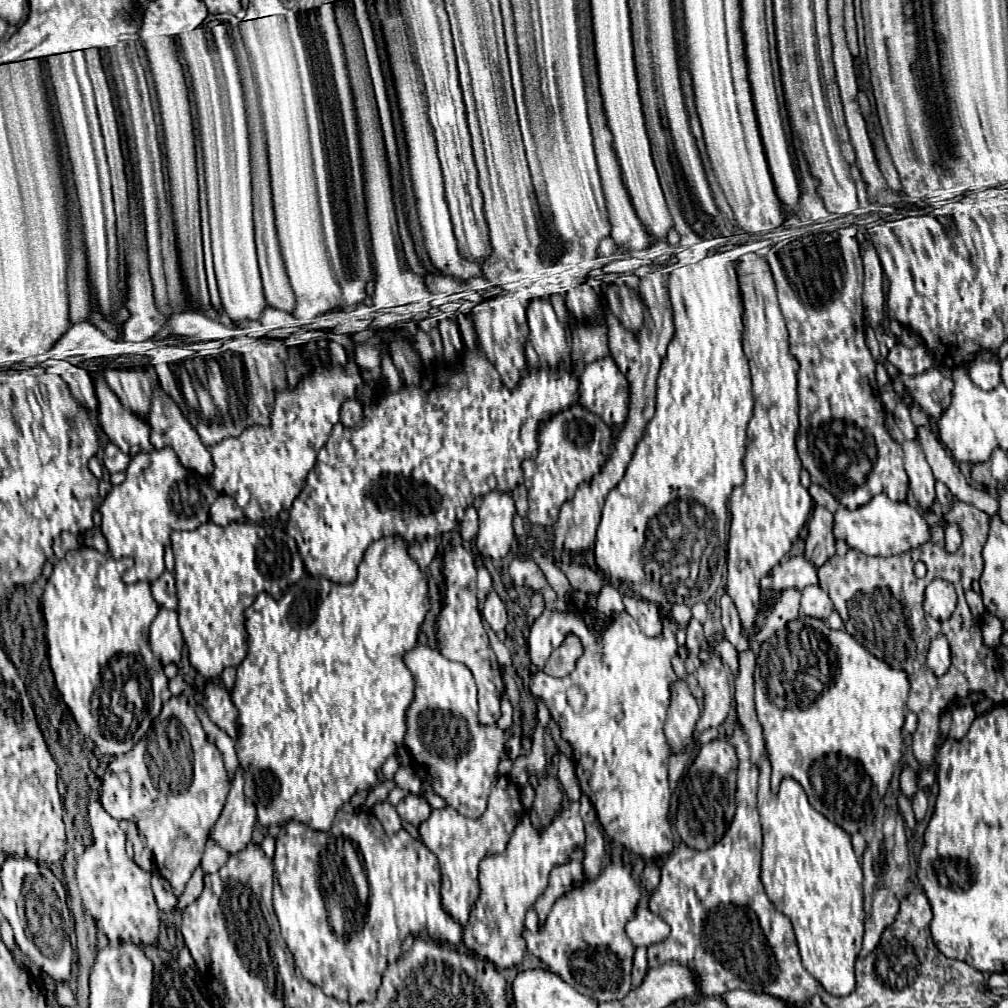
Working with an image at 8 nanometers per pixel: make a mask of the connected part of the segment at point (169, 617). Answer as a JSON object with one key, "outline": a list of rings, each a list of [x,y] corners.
{"outline":[[[159,609],[159,615],[155,617],[155,621],[151,625],[149,643],[151,643],[153,653],[161,659],[163,665],[177,663],[181,659],[183,635],[179,629],[177,611]]]}

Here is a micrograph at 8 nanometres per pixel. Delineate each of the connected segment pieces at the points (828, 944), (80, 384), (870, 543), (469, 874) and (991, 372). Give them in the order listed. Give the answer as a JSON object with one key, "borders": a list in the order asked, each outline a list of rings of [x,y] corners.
{"borders":[[[[763,755],[759,763],[759,793],[757,793],[757,809],[763,825],[761,881],[773,905],[791,919],[805,969],[825,987],[827,993],[835,997],[849,995],[855,989],[853,965],[862,946],[863,919],[865,919],[863,889],[861,889],[863,871],[859,858],[853,853],[851,837],[839,825],[831,823],[827,817],[823,817],[811,807],[803,787],[795,779],[785,777],[781,781],[779,793],[773,795],[769,789],[769,775],[771,775],[771,763],[769,757]]],[[[49,359],[45,363],[41,363],[41,367],[47,373],[57,373],[59,377],[63,377],[63,381],[69,385],[71,393],[81,393],[81,397],[75,397],[85,409],[93,411],[97,407],[97,399],[95,399],[95,391],[93,391],[93,381],[89,377],[89,373],[85,369],[79,369],[67,361],[57,361],[57,359]]],[[[885,493],[875,495],[867,505],[859,509],[845,509],[841,507],[835,513],[835,539],[845,539],[849,547],[859,549],[865,555],[897,555],[909,549],[915,549],[931,539],[931,527],[923,517],[921,509],[909,507],[903,503],[893,503]]],[[[499,775],[495,785],[491,785],[489,807],[479,819],[467,819],[459,815],[455,809],[435,809],[431,817],[419,825],[421,841],[429,851],[433,851],[441,865],[441,899],[443,909],[461,925],[467,925],[469,913],[475,907],[481,889],[479,889],[479,861],[489,855],[503,853],[505,843],[511,837],[513,827],[517,825],[519,813],[523,811],[519,789],[509,781],[509,777]]],[[[971,361],[969,377],[981,389],[991,391],[1001,383],[1001,365],[999,361]]]]}

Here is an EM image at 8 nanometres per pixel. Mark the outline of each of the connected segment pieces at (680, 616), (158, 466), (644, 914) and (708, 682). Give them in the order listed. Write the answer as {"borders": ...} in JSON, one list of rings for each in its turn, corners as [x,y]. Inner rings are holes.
{"borders":[[[[675,604],[671,610],[671,617],[678,625],[687,625],[692,618],[691,609],[685,604]]],[[[169,447],[153,449],[151,453],[139,453],[131,459],[127,479],[115,485],[101,503],[103,523],[101,529],[109,543],[109,551],[115,559],[133,557],[134,565],[123,574],[127,584],[153,583],[163,571],[165,547],[171,543],[171,531],[197,529],[209,521],[209,509],[215,503],[217,493],[211,479],[199,475],[193,469],[185,469],[177,453]]],[[[637,907],[635,917],[627,923],[627,935],[631,937],[633,945],[645,945],[665,941],[669,937],[669,925],[655,913],[651,913],[649,907]]],[[[719,657],[701,663],[701,667],[697,669],[697,681],[705,691],[705,707],[695,727],[695,733],[699,735],[701,731],[719,727],[725,721],[731,707],[731,689],[727,667],[721,663]]]]}

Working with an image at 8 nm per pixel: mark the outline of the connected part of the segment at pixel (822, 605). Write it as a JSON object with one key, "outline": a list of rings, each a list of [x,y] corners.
{"outline":[[[811,585],[801,591],[801,607],[799,607],[801,617],[809,615],[825,621],[831,613],[833,613],[833,603],[819,585]]]}

